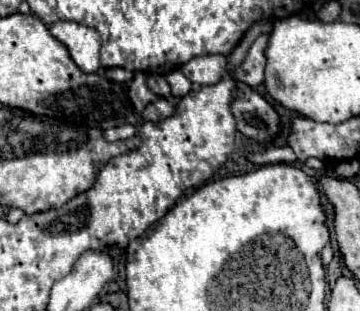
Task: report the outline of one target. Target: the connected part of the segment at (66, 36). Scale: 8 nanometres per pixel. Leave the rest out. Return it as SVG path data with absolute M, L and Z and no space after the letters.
M65 20L53 24L49 30L61 44L65 44L69 56L83 72L97 72L101 48L101 38L97 30Z

